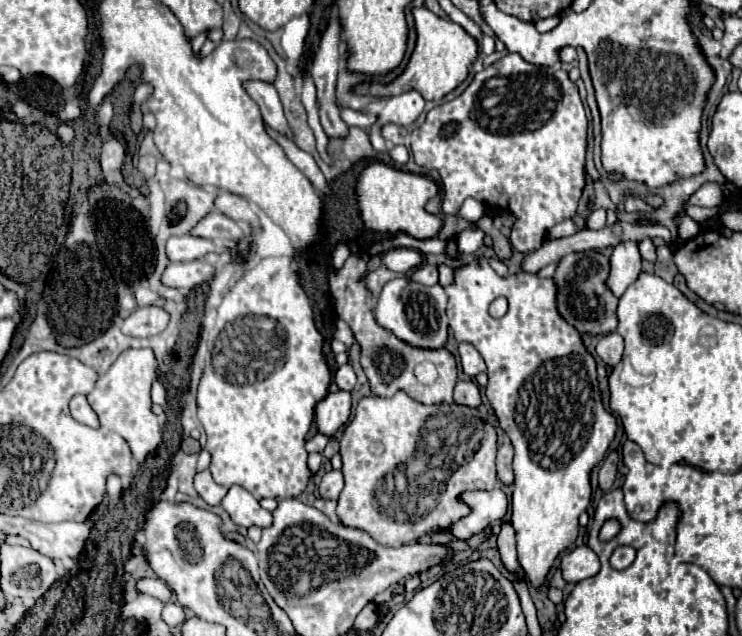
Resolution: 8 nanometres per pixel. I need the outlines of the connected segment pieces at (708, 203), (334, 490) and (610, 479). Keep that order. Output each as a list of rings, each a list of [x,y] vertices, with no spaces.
[[[704,183],[694,195],[696,195],[696,205],[700,207],[720,207],[726,199],[718,183]]]
[[[332,469],[322,477],[322,483],[318,487],[322,499],[338,499],[340,491],[344,487],[344,475],[340,469]]]
[[[612,451],[608,453],[608,457],[604,459],[604,465],[600,467],[600,473],[598,473],[598,485],[600,489],[606,493],[612,489],[612,483],[614,483],[616,478],[616,463],[618,463],[620,455],[618,451]]]

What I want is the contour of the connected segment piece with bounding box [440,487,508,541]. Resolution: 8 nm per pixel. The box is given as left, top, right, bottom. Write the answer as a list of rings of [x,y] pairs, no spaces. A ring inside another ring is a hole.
[[[500,487],[492,491],[466,491],[460,495],[460,501],[470,507],[470,515],[462,517],[446,529],[440,529],[440,533],[450,533],[460,541],[484,533],[508,511],[508,497]]]

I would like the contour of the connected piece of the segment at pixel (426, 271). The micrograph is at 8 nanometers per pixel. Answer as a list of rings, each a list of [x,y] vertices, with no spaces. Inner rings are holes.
[[[438,263],[418,267],[412,275],[412,281],[422,283],[422,285],[436,285],[438,283]]]

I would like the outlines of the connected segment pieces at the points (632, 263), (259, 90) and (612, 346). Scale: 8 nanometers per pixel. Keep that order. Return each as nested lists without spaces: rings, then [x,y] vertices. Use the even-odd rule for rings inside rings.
[[[624,241],[614,247],[610,255],[610,277],[608,285],[612,287],[614,295],[620,297],[630,283],[638,279],[642,271],[642,257],[638,251],[636,241]]]
[[[246,81],[244,83],[244,89],[246,93],[258,103],[260,107],[260,113],[262,113],[262,119],[276,131],[280,133],[288,133],[286,129],[286,117],[282,113],[282,103],[280,103],[280,97],[274,89],[272,83],[266,83],[266,81]]]
[[[616,331],[602,335],[596,345],[596,353],[608,367],[614,367],[622,359],[622,351],[624,351],[624,339]]]

